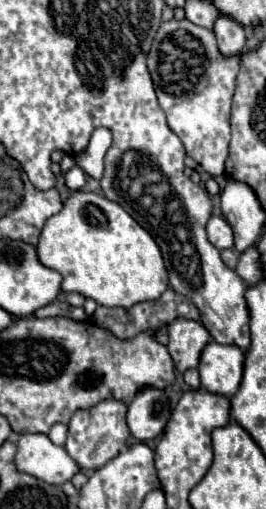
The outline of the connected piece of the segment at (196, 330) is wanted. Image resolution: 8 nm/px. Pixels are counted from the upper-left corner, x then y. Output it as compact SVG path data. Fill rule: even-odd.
M177 318L169 324L169 354L175 362L175 368L179 372L185 372L189 368L197 368L199 356L203 348L209 344L211 334L209 330L197 322L187 318Z

